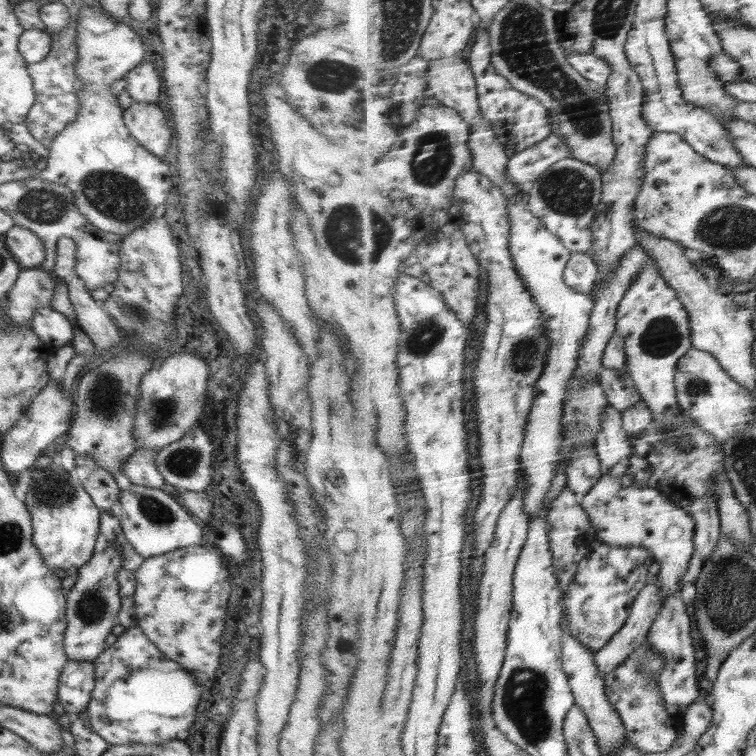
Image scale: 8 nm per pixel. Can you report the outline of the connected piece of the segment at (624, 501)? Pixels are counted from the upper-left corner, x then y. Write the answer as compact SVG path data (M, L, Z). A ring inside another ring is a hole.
M606 476L581 497L581 504L590 514L599 540L620 546L645 546L653 550L657 562L661 565L658 574L662 585L663 600L680 591L684 578L690 570L694 558L697 536L695 518L677 502L671 502L660 490L650 486L630 486L624 488L621 478Z

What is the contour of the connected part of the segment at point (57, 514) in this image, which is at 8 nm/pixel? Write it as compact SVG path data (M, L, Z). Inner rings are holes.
M52 463L44 472L32 474L32 486L23 503L32 518L32 542L40 556L60 579L62 589L70 591L76 584L79 570L92 558L97 543L100 509L82 488L80 480Z

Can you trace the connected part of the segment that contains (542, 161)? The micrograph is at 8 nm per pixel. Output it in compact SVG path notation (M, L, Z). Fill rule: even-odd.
M554 133L550 138L531 146L523 153L514 155L506 172L512 182L535 182L545 170L571 156L571 148L563 134Z

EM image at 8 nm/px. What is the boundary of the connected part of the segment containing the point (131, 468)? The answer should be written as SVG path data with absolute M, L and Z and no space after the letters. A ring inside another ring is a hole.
M137 449L124 464L124 479L131 484L162 489L164 478L156 467L156 451Z

